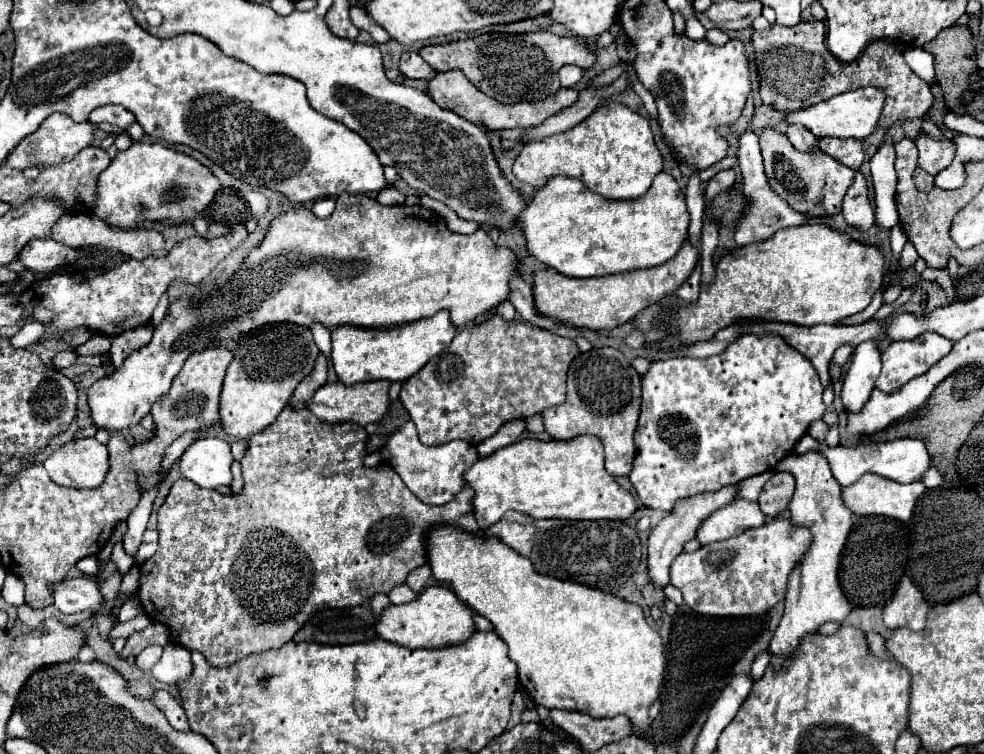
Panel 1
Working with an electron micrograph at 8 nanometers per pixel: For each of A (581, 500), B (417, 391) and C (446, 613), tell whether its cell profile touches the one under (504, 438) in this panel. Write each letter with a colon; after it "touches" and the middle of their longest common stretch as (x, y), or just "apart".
A: touches (500, 448)
B: touches (499, 428)
C: apart

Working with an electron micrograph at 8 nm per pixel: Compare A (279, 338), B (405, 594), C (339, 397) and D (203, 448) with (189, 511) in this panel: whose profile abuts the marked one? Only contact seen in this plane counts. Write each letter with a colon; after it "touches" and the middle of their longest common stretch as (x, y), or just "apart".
A: touches (267, 426)
B: touches (396, 586)
C: touches (333, 422)
D: touches (198, 484)

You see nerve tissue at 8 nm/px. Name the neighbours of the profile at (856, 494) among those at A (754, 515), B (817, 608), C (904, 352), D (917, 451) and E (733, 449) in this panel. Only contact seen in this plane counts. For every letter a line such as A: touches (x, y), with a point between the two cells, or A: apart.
A: apart
B: touches (845, 503)
C: apart
D: touches (880, 476)
E: apart

